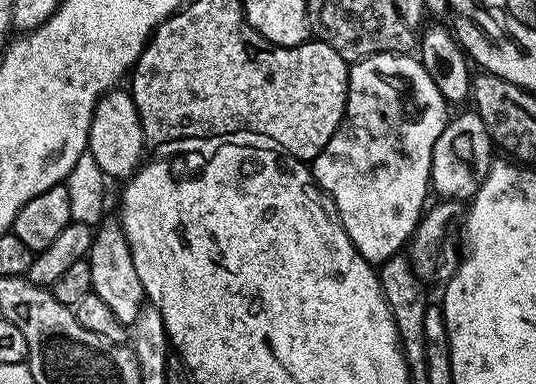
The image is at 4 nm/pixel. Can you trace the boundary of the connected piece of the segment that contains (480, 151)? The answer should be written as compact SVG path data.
M475 112L450 117L442 134L435 141L433 163L431 164L431 190L445 200L469 200L477 193L495 161L493 138Z

